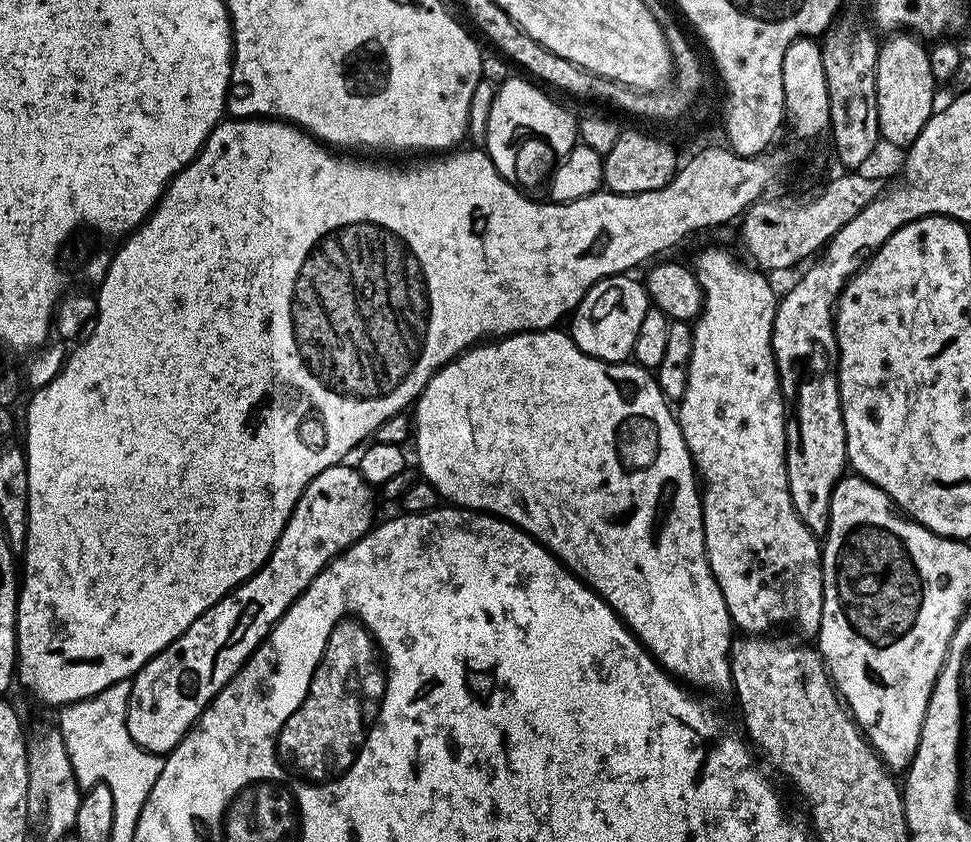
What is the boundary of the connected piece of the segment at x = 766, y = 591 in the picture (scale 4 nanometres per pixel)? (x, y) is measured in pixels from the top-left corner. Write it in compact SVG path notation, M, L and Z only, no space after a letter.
M704 248L696 256L694 271L700 283L700 289L704 291L704 308L692 324L690 370L686 378L686 394L678 401L678 419L682 438L692 451L692 462L696 466L699 479L703 481L704 545L710 562L710 570L726 598L726 606L733 625L744 634L768 634L771 633L771 628L776 628L779 624L789 624L790 627L797 628L802 635L815 637L820 630L822 602L824 601L822 544L817 533L812 532L810 526L806 526L806 522L802 522L802 518L798 518L788 489L786 401L780 391L780 376L776 372L776 359L772 353L772 327L776 317L778 292L772 289L772 284L768 281L771 279L763 271L757 270L747 263L744 264L739 264L724 248Z

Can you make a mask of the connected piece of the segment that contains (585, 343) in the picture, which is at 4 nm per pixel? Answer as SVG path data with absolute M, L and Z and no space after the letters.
M628 274L608 276L590 288L576 305L570 316L570 335L578 350L611 364L627 361L632 356L634 338L638 338L642 318L646 318L650 307L645 285L632 278Z

